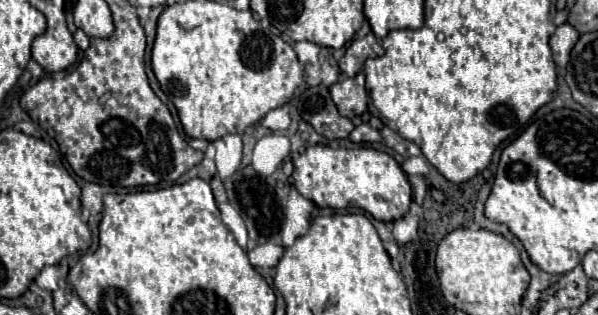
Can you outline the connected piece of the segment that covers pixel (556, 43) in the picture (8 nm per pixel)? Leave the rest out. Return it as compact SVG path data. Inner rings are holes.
M561 24L557 26L553 38L551 38L551 50L553 50L553 60L559 68L565 68L567 66L567 60L569 60L569 52L575 44L575 40L579 38L579 32L571 26L571 24Z

